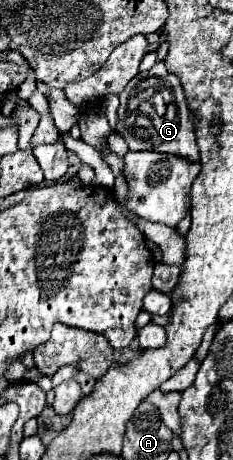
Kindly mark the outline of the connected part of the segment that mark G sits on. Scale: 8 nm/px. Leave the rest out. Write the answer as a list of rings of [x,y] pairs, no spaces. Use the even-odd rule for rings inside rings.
[[[157,62],[149,72],[137,74],[125,90],[119,94],[119,110],[117,110],[117,126],[115,132],[129,144],[129,150],[153,150],[175,154],[187,158],[189,162],[199,162],[199,148],[195,138],[195,122],[191,110],[187,106],[181,82],[177,76],[169,74],[163,62]],[[147,102],[153,106],[153,114],[145,116],[141,104]]]

